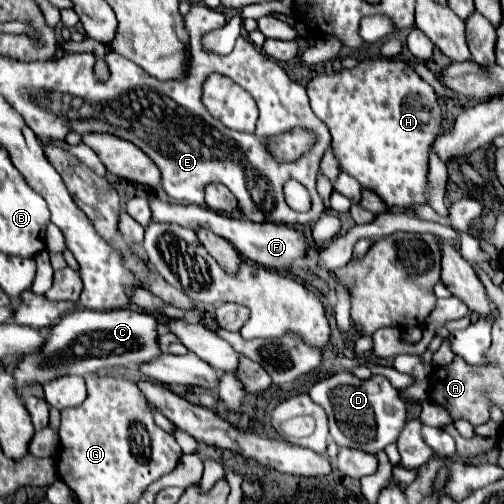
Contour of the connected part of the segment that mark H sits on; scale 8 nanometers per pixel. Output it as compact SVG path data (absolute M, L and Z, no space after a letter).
M367 60L351 70L315 76L307 84L307 96L315 116L321 118L331 130L331 148L341 172L353 176L363 188L375 192L387 208L427 204L425 192L429 190L429 148L439 134L441 110L435 100L435 90L423 82L412 67L401 60Z

